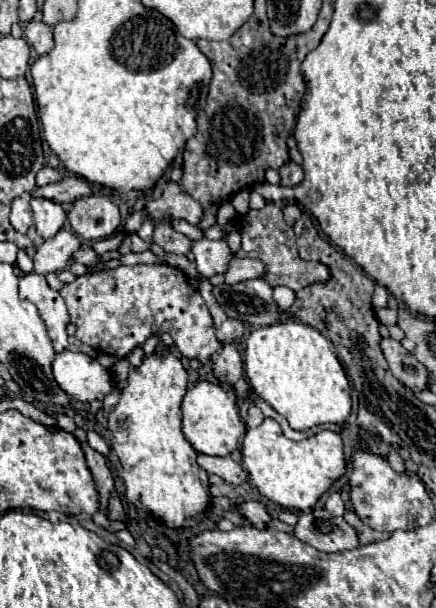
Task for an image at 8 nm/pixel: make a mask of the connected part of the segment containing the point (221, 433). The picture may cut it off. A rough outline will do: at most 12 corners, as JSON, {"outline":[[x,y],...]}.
{"outline":[[219,384],[187,390],[183,434],[201,454],[229,456],[247,430]]}

